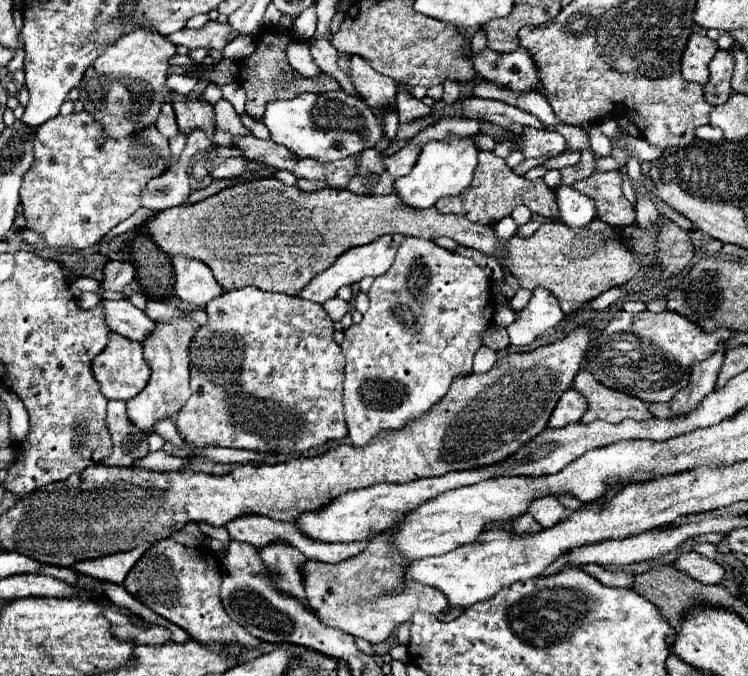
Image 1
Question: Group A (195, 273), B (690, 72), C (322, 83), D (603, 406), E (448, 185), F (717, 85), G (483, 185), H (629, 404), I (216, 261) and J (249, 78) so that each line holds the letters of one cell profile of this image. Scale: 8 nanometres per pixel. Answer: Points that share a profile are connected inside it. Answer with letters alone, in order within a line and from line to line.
A
B
C J
D H
E
F
G
I

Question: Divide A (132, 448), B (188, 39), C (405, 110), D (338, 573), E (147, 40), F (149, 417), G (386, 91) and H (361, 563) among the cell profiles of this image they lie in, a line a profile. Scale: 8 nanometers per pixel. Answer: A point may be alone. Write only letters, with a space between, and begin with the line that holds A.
A
B
C
D H
E
F
G

